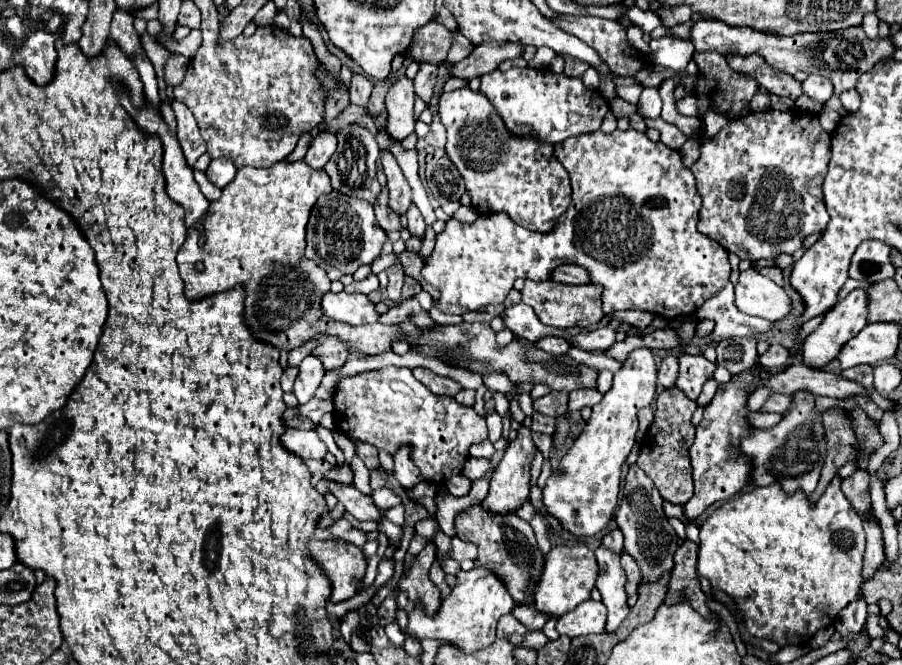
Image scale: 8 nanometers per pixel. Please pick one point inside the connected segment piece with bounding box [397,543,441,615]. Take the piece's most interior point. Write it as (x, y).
(417, 590)

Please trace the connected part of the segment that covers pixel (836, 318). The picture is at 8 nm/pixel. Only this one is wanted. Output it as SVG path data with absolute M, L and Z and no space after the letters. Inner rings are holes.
M853 289L841 303L837 303L833 309L825 313L823 323L805 339L803 343L803 361L805 365L811 367L823 367L831 359L837 357L841 351L843 343L853 339L865 325L867 325L867 315L869 315L869 295L865 289Z

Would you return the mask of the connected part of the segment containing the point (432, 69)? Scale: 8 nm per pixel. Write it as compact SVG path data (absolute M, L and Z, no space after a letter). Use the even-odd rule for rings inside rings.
M421 63L421 69L419 69L417 77L413 79L413 83L415 83L417 97L423 99L425 103L429 103L433 99L433 87L437 83L437 65Z

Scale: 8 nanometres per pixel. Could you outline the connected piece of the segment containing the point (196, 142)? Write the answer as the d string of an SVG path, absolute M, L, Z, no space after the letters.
M171 101L171 107L173 107L175 117L177 117L177 137L179 137L183 155L185 155L187 163L193 167L193 163L205 153L205 143L199 135L197 121L183 103Z

